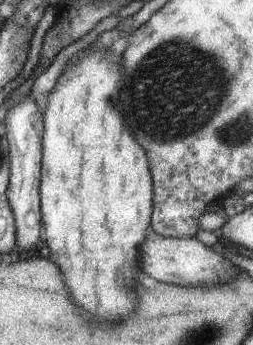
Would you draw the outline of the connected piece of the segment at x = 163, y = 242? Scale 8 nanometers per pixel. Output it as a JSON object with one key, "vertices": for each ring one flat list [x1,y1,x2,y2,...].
{"vertices":[[150,234,140,245,138,269,152,279,176,285,214,285,220,279,228,281,234,275,234,267,222,253,194,238,163,238]]}

